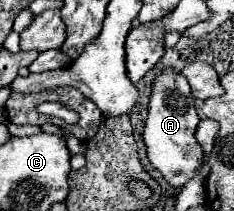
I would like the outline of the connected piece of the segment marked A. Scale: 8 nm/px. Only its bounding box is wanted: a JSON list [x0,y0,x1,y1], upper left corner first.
[143,67,203,187]

